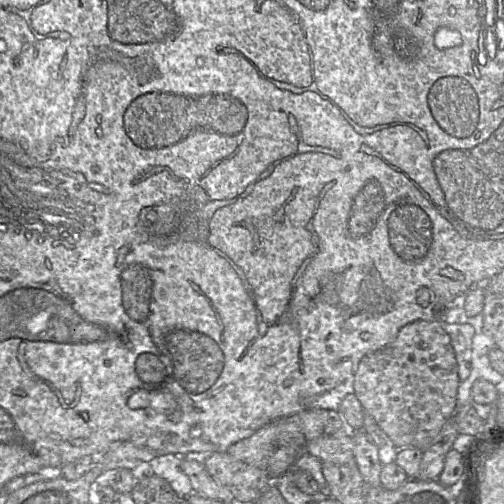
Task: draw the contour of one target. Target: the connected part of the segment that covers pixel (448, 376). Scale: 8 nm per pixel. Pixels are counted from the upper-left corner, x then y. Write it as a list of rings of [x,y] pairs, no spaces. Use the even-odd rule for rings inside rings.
[[[415,321],[402,327],[392,342],[360,360],[353,394],[395,448],[423,450],[455,413],[459,384],[451,339],[441,323]]]

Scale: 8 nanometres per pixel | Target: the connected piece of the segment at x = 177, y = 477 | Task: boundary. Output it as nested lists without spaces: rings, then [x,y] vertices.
[[[189,452],[185,455],[169,453],[157,456],[151,461],[132,460],[135,462],[135,467],[133,469],[129,468],[129,470],[134,477],[134,487],[143,478],[156,475],[165,479],[177,494],[178,498],[183,501],[193,493],[193,489],[189,478],[181,469],[182,457],[204,462],[212,453]]]

